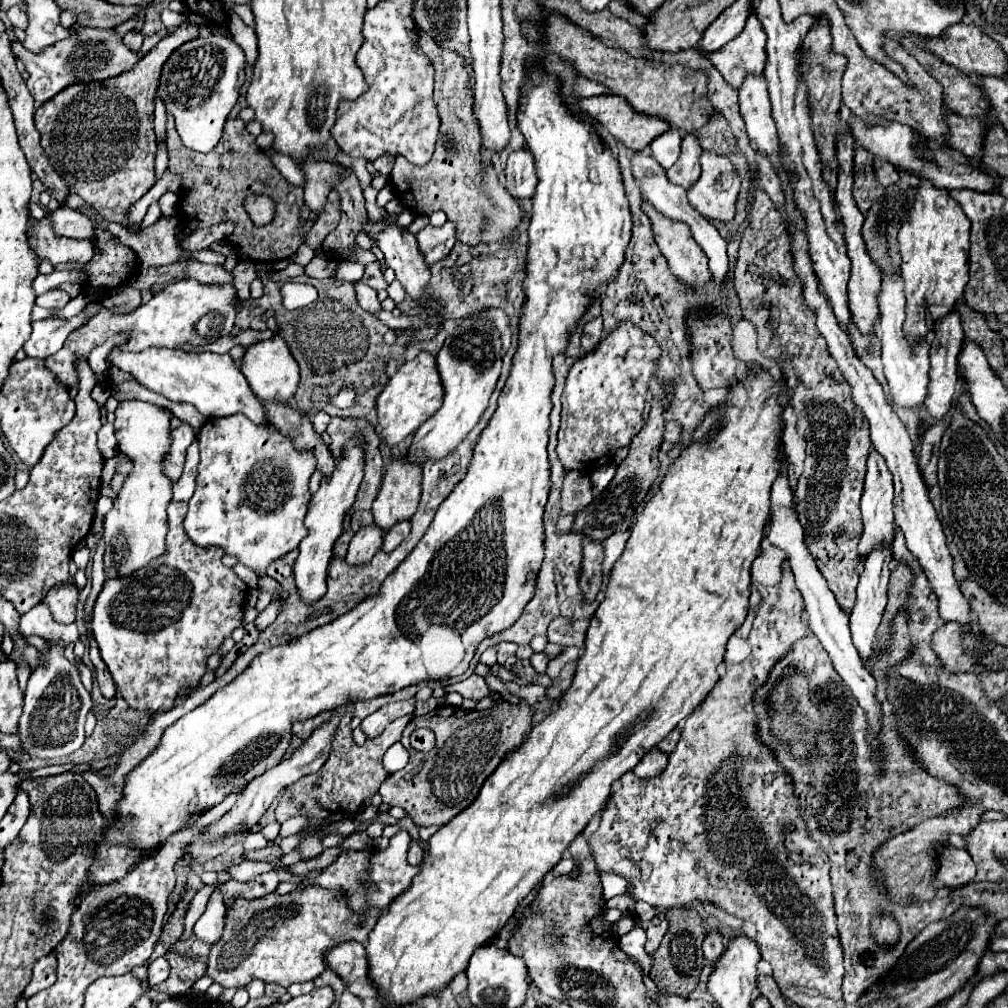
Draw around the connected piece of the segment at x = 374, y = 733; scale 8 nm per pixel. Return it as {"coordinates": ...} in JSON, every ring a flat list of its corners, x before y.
{"coordinates":[[415,700,385,704,361,722,361,730,367,734,367,738,377,738,393,720,397,720,405,714,411,714,413,708,415,708]]}

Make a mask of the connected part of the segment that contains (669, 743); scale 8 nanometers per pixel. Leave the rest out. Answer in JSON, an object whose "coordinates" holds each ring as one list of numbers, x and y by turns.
{"coordinates":[[679,728,671,730,671,732,657,744,657,748,659,748,661,752,665,752,665,754,671,754,673,748,677,746,677,740,679,740]]}

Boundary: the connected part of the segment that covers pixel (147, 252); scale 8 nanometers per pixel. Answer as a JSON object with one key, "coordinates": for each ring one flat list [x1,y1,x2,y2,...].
{"coordinates":[[81,208,81,213,89,216,92,220,95,220,97,228,103,228,109,230,111,234,115,234,119,240,125,240,125,246,133,248,133,252,137,254,137,262,139,262,139,268,149,268,149,266,163,266,163,264,173,264,173,262,179,262,181,258,194,258,203,263,224,265,224,256,220,253,211,251,209,248,205,248,196,252,187,252,177,244,177,236,175,236,175,228,177,228,177,218,171,216,171,218,161,218,155,226,151,228,145,228,145,230,129,230,121,224,105,224,105,220,99,220,95,214,90,211]]}

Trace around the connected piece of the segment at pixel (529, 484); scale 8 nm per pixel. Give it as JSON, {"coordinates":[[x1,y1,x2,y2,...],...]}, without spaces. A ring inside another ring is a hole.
{"coordinates":[[531,72,529,84,521,90,517,126,535,158,539,178,529,224,527,276,523,280,525,304,519,316,519,346,511,362,511,374,501,390,499,406,493,418,475,444,467,476,445,498,417,548,413,548,401,566,397,566,397,572,387,576,377,596,367,596,357,608,353,608,353,612,339,616,337,620,297,638,287,646,271,648,259,654,243,674,239,674,225,688,217,690,207,704,185,714,165,730,157,750,127,776,125,796,117,806,121,816,133,820,133,828,127,828,127,820,123,818,105,832,105,842,97,852,97,860,89,870,89,878,81,888,81,894,95,884,113,882,125,876,125,870,129,870,141,856,131,848,149,852,161,846,171,834,187,824,191,814,219,804,227,794,239,790,255,778,245,788,237,804,221,820,207,828,207,838,213,840,229,832,249,830,261,820,263,812,283,788,321,770,331,754,339,722,353,708,353,702,347,700,369,700,381,694,397,692,421,680,447,680,463,674,469,668,477,644,483,638,509,628,521,616,525,604,533,598,535,578,543,560,543,508,551,488,547,444,551,392,555,386,553,358,565,354,571,330,577,328,579,320,593,304,599,288,617,278,617,272,625,262,633,220,625,198,619,162,611,156,611,150,601,144,589,124,569,114,559,96,559,82,555,78],[323,710,333,710,331,718,315,728,289,758,283,758,289,748,293,722,301,718,307,720]]}

